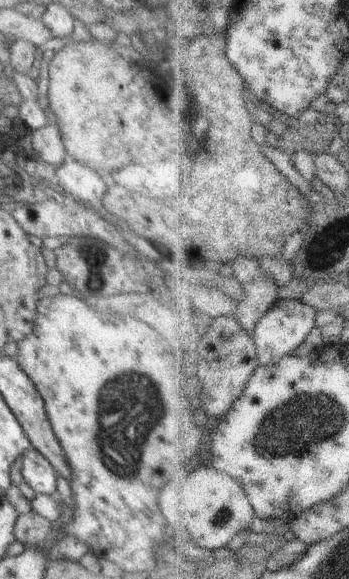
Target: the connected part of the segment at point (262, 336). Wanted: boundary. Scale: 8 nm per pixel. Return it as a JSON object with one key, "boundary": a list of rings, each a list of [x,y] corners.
{"boundary":[[[299,298],[295,300],[276,300],[259,320],[254,330],[254,339],[257,343],[260,364],[277,364],[283,358],[291,356],[297,348],[305,344],[309,334],[317,326],[317,316],[319,311]]]}

